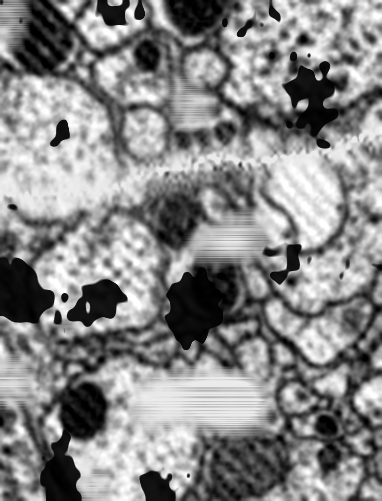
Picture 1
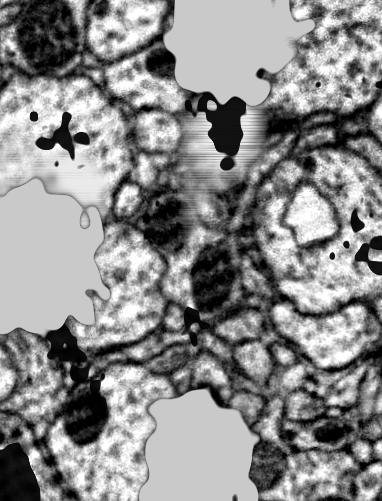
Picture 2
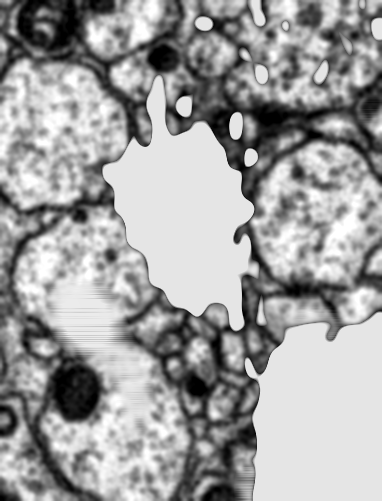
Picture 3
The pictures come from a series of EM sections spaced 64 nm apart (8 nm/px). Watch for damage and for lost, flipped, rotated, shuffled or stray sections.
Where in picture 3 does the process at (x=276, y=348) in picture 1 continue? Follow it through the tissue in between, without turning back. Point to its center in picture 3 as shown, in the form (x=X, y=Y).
(x=253, y=337)

